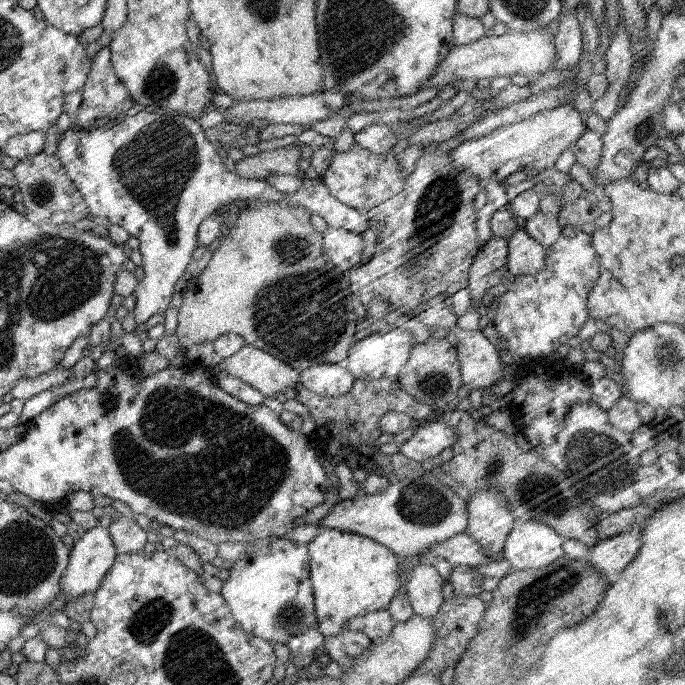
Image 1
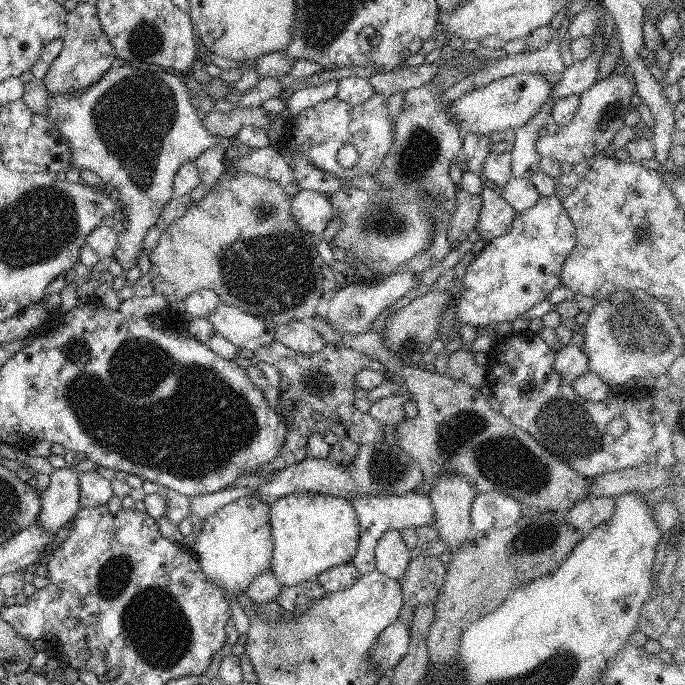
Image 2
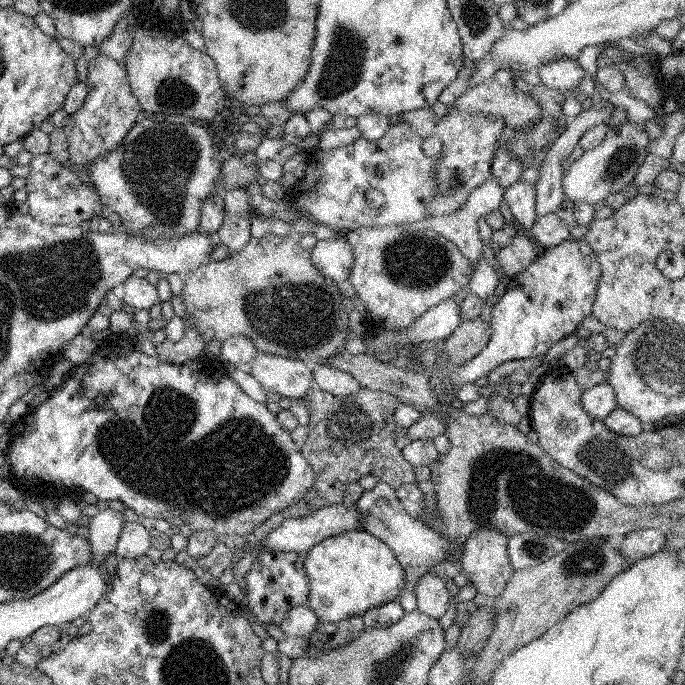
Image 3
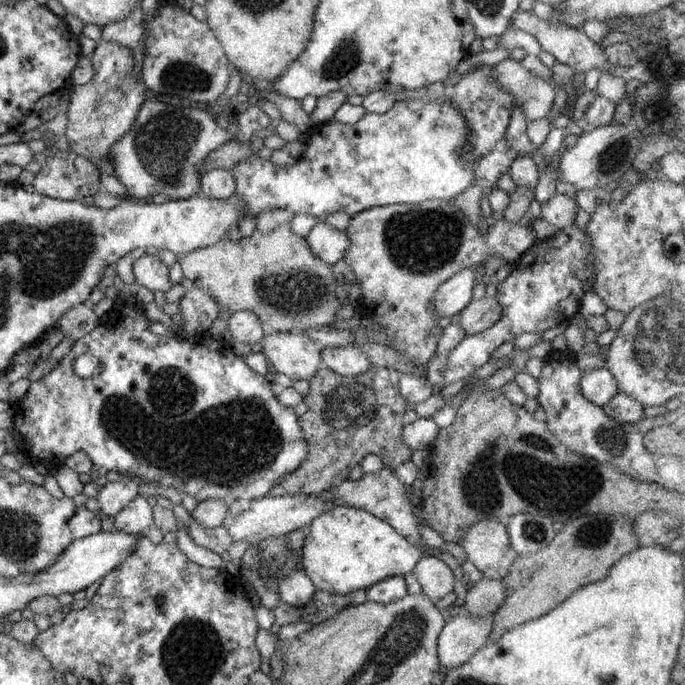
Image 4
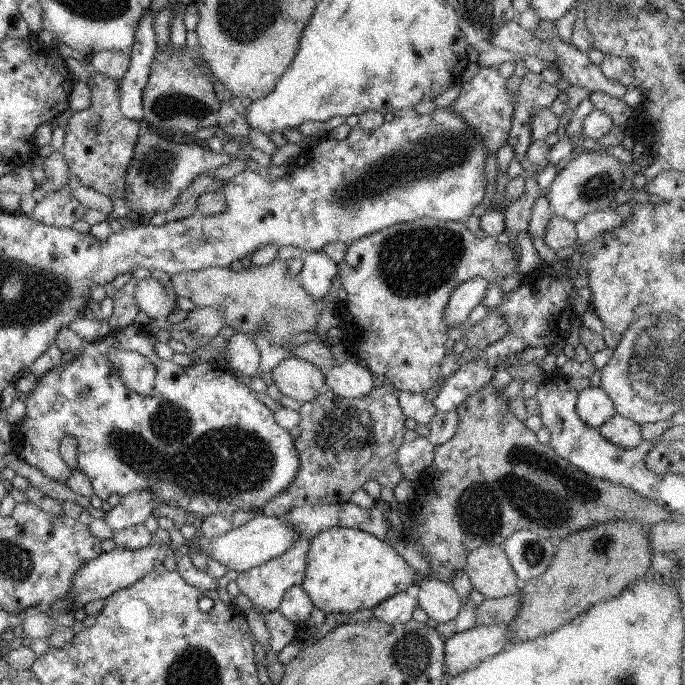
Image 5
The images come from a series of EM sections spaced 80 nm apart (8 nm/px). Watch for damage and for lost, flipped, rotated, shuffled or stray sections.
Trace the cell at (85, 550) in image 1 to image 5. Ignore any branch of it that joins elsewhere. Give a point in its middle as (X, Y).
(136, 507)

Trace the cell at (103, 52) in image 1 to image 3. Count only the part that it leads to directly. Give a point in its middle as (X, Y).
(100, 125)

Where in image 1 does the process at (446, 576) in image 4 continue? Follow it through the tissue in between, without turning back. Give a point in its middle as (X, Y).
(425, 588)

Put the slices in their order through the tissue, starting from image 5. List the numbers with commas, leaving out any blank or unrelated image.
5, 4, 3, 2, 1

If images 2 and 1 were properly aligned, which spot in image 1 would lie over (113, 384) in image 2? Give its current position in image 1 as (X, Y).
(146, 432)

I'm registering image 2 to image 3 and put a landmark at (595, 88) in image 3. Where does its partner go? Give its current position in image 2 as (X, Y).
(573, 54)

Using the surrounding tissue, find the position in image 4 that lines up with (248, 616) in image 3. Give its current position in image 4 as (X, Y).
(247, 593)

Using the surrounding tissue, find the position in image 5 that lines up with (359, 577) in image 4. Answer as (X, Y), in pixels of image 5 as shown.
(359, 599)

